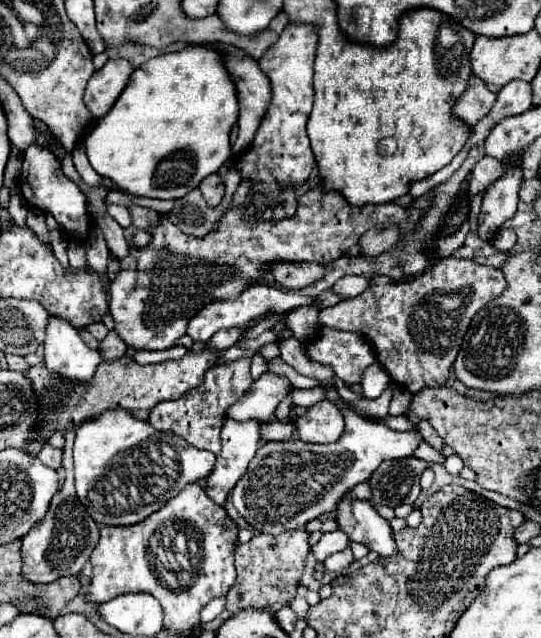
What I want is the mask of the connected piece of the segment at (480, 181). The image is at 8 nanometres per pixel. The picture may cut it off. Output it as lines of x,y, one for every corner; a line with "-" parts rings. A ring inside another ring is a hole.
484,156
480,162
474,164
472,172
470,172
470,178
468,178
468,198
472,200
478,192
486,190
498,176
502,176
502,170
500,170
500,160
492,158
492,156

